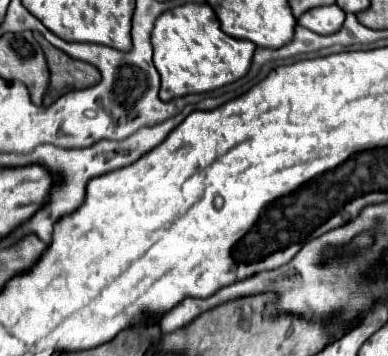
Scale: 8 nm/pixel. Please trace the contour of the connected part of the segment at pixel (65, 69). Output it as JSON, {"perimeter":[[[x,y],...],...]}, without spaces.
{"perimeter":[[[33,33],[33,35],[39,41],[45,57],[47,57],[49,69],[51,69],[51,87],[43,99],[45,107],[55,103],[67,91],[93,87],[95,83],[101,81],[101,73],[93,65],[89,65],[85,61],[71,59],[67,53],[59,51],[49,41],[43,41],[43,37],[39,33]]]}

